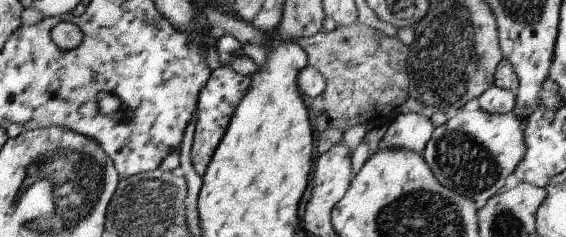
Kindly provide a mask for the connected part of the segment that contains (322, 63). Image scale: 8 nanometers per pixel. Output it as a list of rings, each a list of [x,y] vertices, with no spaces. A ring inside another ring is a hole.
[[[358,21],[293,42],[310,51],[309,66],[320,71],[326,79],[324,92],[311,100],[310,119],[318,132],[338,127],[345,133],[359,124],[365,125],[368,131],[384,125],[389,127],[404,110],[411,81],[407,63],[410,49],[396,36],[388,37]]]

